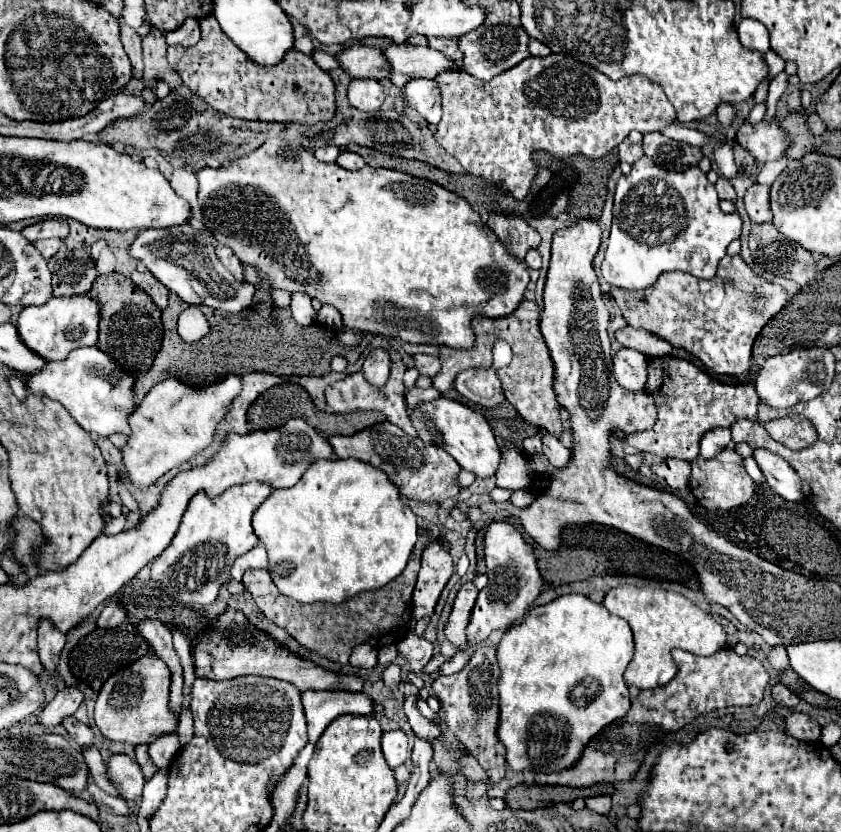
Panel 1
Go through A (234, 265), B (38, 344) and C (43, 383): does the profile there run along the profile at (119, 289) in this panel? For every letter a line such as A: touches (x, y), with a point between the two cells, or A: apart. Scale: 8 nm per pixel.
A: apart
B: touches (99, 316)
C: touches (116, 362)

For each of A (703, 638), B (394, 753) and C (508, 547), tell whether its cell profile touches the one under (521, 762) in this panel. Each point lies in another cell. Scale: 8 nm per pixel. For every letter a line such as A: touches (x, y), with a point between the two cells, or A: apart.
A: touches (632, 637)
B: apart
C: touches (521, 619)

